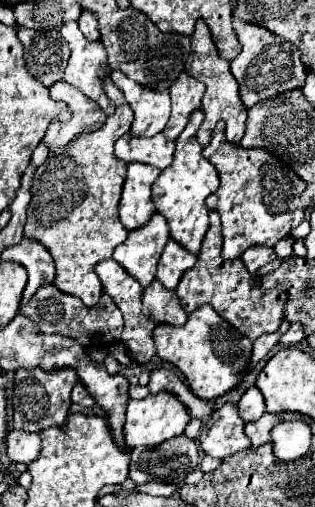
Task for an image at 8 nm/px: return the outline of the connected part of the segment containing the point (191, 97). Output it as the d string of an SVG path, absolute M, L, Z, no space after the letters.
M185 71L181 73L181 77L171 85L169 93L171 93L171 117L169 123L165 127L165 137L167 139L177 139L179 133L185 129L187 121L189 121L189 113L201 107L201 97L203 97L205 85L201 85L201 81L197 81L195 77L187 75Z

